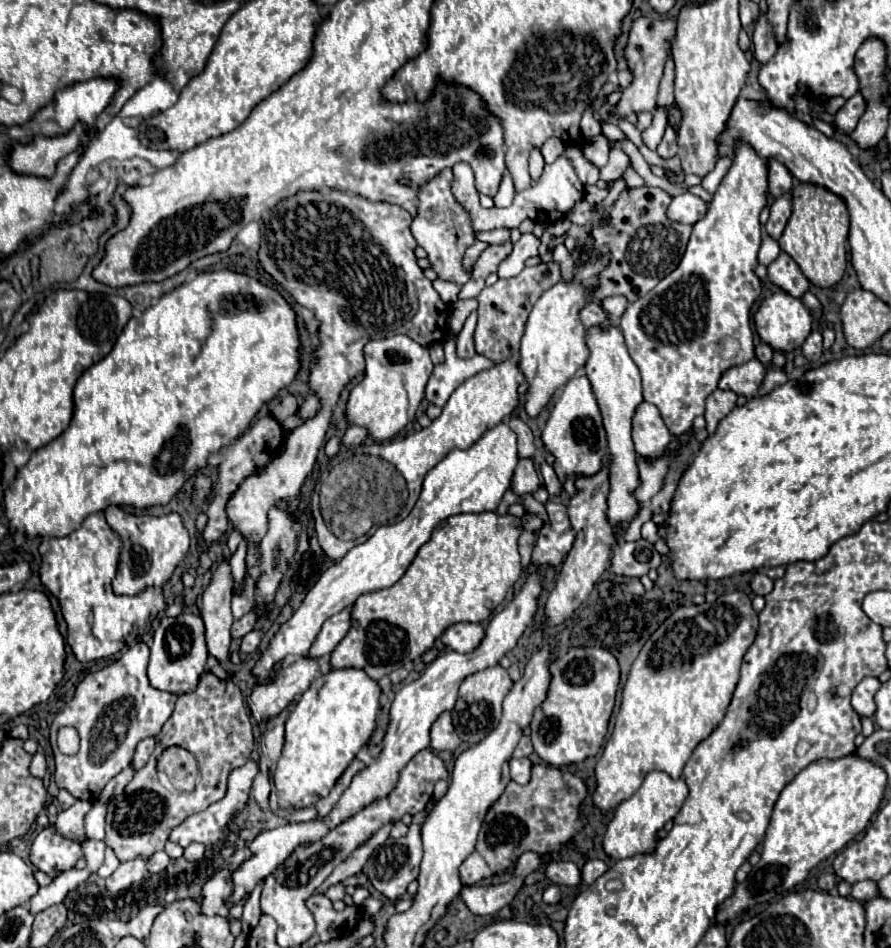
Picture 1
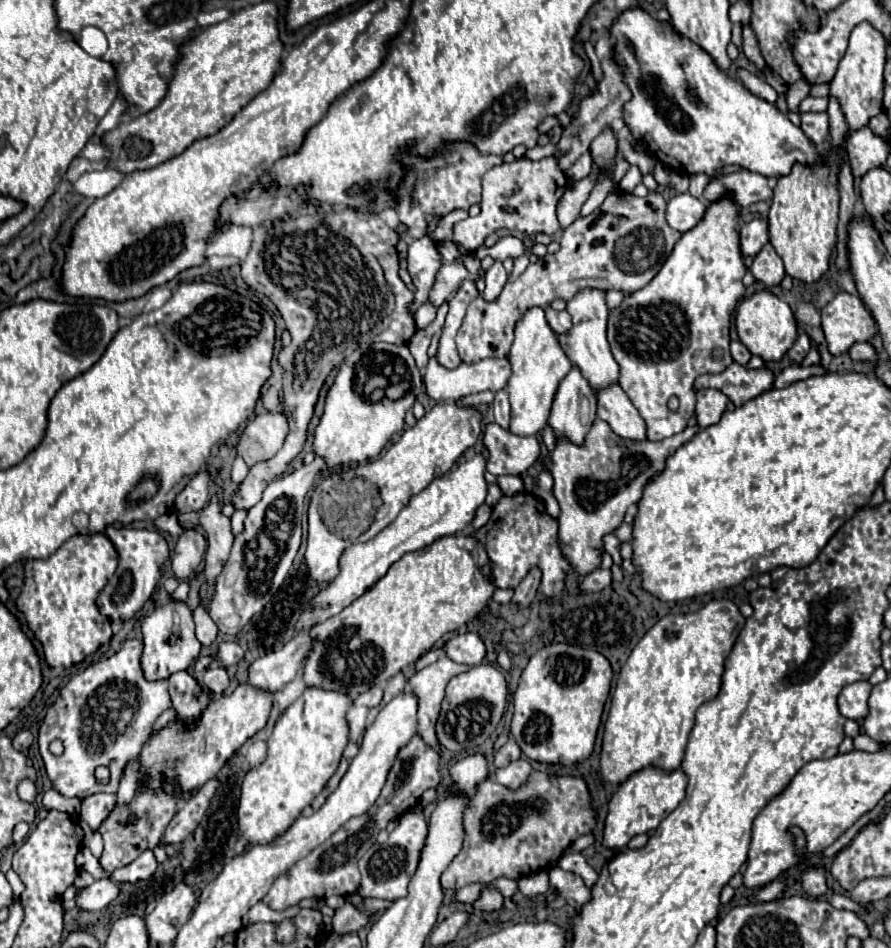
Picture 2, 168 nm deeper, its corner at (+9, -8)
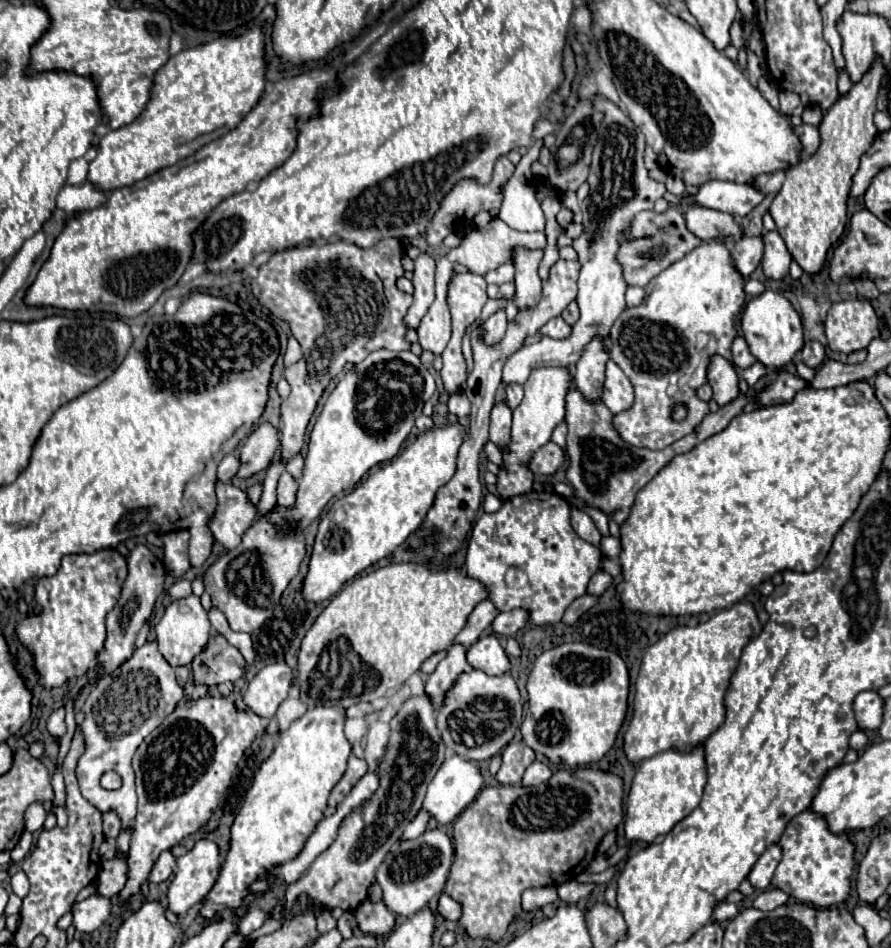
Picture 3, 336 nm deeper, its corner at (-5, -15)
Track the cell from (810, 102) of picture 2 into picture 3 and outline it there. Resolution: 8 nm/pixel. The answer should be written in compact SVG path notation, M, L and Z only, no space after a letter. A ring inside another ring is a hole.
M806 107L804 113L802 113L802 121L808 123L808 125L818 125L820 123L820 115L822 115L820 107Z

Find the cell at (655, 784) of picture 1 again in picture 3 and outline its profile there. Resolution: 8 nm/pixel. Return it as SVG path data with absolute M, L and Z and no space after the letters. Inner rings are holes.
M696 745L690 751L668 749L654 757L644 759L636 769L632 789L628 795L626 823L624 823L626 839L652 843L658 835L666 835L680 819L684 819L684 815L690 815L698 807L706 775L708 773L702 745Z

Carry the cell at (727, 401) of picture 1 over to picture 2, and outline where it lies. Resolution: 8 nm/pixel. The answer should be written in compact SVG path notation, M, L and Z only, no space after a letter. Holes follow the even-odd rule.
M698 390L696 394L696 420L700 428L708 428L722 418L728 398L718 390Z

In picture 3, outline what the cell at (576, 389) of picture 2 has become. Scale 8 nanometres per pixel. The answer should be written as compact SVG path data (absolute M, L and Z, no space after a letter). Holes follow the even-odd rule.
M594 337L582 351L574 367L574 383L584 393L586 399L600 399L600 383L604 383L604 363L608 361L608 351L602 337Z

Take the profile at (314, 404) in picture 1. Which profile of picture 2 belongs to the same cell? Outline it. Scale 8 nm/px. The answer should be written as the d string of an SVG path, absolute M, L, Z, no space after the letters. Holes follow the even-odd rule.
M268 412L268 414L256 416L238 440L238 456L242 456L248 466L270 460L282 448L286 434L288 434L288 416L284 412Z

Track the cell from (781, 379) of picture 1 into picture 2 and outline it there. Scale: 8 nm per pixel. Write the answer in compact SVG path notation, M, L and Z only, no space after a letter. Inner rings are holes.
M790 366L790 368L784 368L776 380L774 380L774 388L786 388L790 386L792 382L798 382L798 380L804 380L804 378L810 378L814 374L824 374L826 370L822 366L810 366L810 368L802 368L802 366Z

